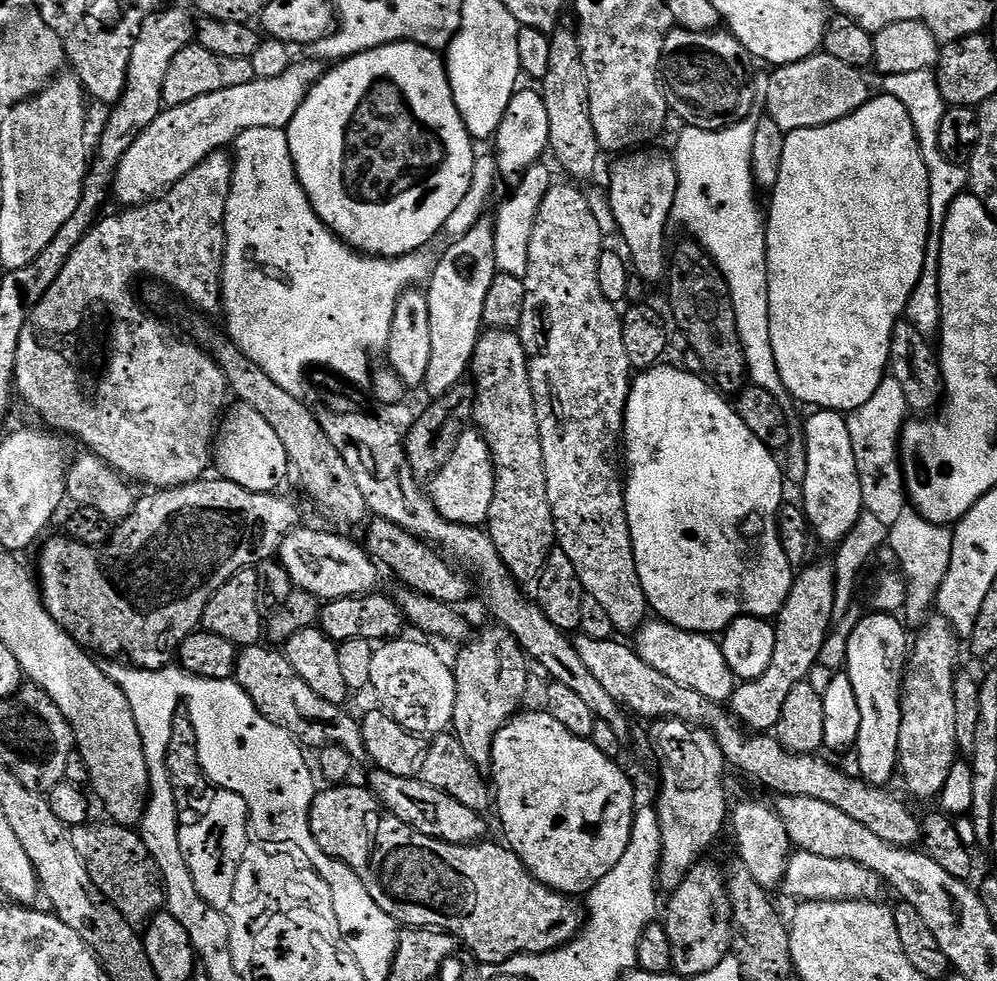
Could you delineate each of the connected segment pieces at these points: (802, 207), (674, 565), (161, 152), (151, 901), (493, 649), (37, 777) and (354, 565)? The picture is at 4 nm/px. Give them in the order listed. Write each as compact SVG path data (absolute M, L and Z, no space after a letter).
M887 94L873 95L864 105L854 114L850 114L846 118L842 118L838 122L830 122L821 128L807 128L806 130L794 130L787 133L782 146L782 174L778 174L778 182L770 190L772 196L772 205L766 208L766 231L764 237L768 243L768 301L770 302L770 342L774 350L774 362L776 363L775 375L780 376L780 380L784 383L784 388L796 400L801 400L804 404L813 404L813 409L832 409L835 412L843 414L851 414L854 410L858 410L862 406L866 406L866 402L870 402L870 398L874 395L874 390L878 390L878 386L886 378L889 371L888 355L890 354L890 342L892 341L892 331L894 326L901 323L902 317L907 313L908 303L914 294L914 286L918 286L918 278L922 278L922 270L926 267L924 255L928 252L928 228L930 229L930 221L932 219L932 209L934 201L930 198L930 190L928 189L928 171L926 170L926 162L922 162L922 150L920 149L920 137L916 135L914 130L914 122L910 122L910 114L906 110L906 106L902 106L902 102L898 102L898 98Z
M653 366L647 370L641 371L639 375L631 381L628 390L628 405L624 411L624 434L622 437L622 452L626 457L626 483L624 486L624 509L628 515L628 529L632 535L632 553L636 559L636 577L640 579L640 585L644 591L644 597L648 600L649 609L653 613L656 612L661 621L673 624L675 628L679 628L681 632L699 632L701 634L720 634L724 629L730 627L734 621L741 617L755 617L755 618L772 618L779 612L780 607L786 602L786 598L792 589L792 582L794 579L794 565L792 565L786 558L786 554L782 550L782 542L780 535L776 529L776 518L780 515L784 500L784 476L780 473L780 464L775 460L773 449L768 445L762 443L758 438L754 438L754 434L750 434L750 430L746 430L746 426L742 422L742 418L737 415L735 407L731 403L727 404L725 397L717 392L703 375L695 374L691 376L688 372L683 372L680 368L664 368L665 366Z
M308 58L305 64L296 60L278 78L254 79L244 86L203 95L180 107L167 107L123 156L116 171L113 197L124 208L152 203L196 169L206 157L227 149L246 131L287 129L321 75L321 65L315 59Z
M115 822L107 823L97 828L73 827L70 832L72 845L88 866L93 889L120 913L126 923L133 926L147 925L166 904L160 869L154 866L148 847L137 833L136 836L132 833L135 831L131 827Z
M495 631L484 632L477 640L475 638L469 639L461 647L465 648L457 654L456 664L454 663L456 697L454 698L454 714L450 728L462 746L462 750L466 750L466 758L470 758L477 766L491 765L494 738L504 729L508 721L521 711L520 703L525 702L527 697L526 684L530 668L521 653L520 645L507 632Z
M13 698L8 701L10 706L10 738L8 739L6 750L22 760L30 762L32 774L34 774L34 793L48 794L52 788L65 783L67 774L67 763L74 757L74 741L72 739L72 730L64 720L64 716L60 711L51 704L51 702L43 702L36 708L36 712L27 712L22 705L19 704L19 699Z
M297 527L278 549L278 561L299 591L315 596L320 602L367 596L377 591L376 583L380 580L376 573L378 568L363 547L355 548L350 541L344 540L348 538L343 535L331 531L315 532L304 527Z

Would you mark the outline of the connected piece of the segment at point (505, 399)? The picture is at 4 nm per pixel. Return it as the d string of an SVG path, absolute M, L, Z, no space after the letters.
M512 330L485 331L472 355L470 380L476 383L472 420L487 442L496 468L494 502L486 531L513 580L532 582L554 551L556 531L546 498L542 442L528 374L528 356L519 335Z

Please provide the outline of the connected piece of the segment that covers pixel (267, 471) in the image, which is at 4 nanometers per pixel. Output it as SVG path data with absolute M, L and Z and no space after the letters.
M236 406L230 412L223 417L214 441L214 468L223 479L250 492L275 493L276 487L290 476L286 450L282 450L278 434L274 434L270 422L254 410Z

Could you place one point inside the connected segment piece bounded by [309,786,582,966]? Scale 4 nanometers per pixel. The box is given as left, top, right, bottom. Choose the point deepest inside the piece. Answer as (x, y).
(483, 895)

